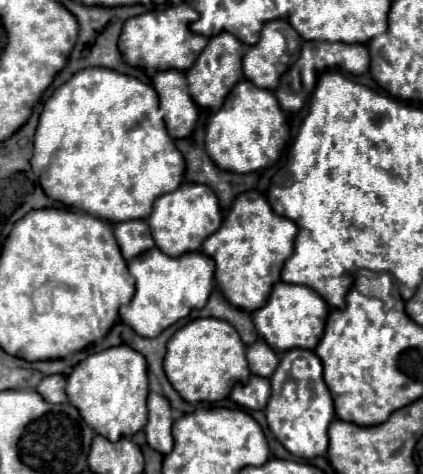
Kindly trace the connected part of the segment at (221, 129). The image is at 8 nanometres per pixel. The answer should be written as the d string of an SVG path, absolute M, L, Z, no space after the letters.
M240 80L206 126L206 152L218 168L246 174L272 166L280 158L280 146L288 136L286 114L274 98L274 92L262 90L250 80Z

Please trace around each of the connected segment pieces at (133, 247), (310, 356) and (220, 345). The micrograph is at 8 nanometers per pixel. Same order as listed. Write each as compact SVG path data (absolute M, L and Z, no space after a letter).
M146 220L118 222L114 228L114 236L118 238L120 250L126 260L130 260L130 258L150 250L150 246L154 246L150 226L146 224Z
M292 348L282 354L276 372L270 376L272 396L266 418L280 444L300 458L322 456L328 450L328 426L334 420L334 404L322 378L322 362L312 350Z
M198 318L182 326L168 342L164 370L186 402L222 400L230 394L234 382L246 382L250 376L244 342L232 324L218 318Z

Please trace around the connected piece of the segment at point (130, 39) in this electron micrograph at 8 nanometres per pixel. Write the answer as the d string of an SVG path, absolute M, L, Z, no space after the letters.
M188 3L171 5L162 10L152 10L140 16L130 18L122 28L120 50L124 62L136 68L152 70L188 70L194 64L194 58L204 50L208 38L194 34L190 23L198 20L199 14Z

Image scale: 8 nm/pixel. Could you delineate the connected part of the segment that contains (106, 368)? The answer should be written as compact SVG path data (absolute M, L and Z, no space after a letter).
M126 344L90 354L74 366L72 374L68 376L66 394L70 404L78 406L78 412L82 414L82 418L86 418L86 422L90 422L90 428L96 434L110 438L110 442L134 436L146 424L146 358Z

